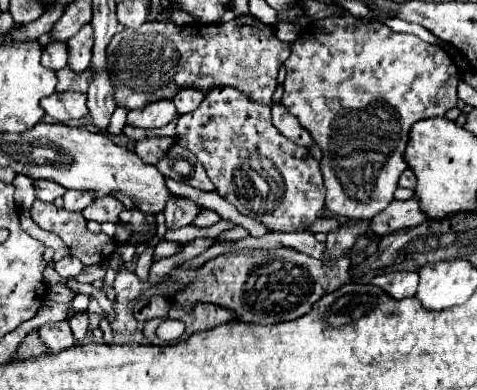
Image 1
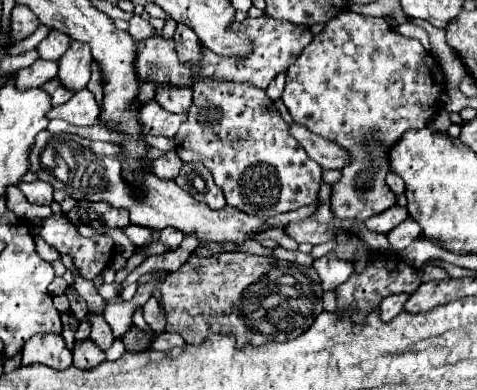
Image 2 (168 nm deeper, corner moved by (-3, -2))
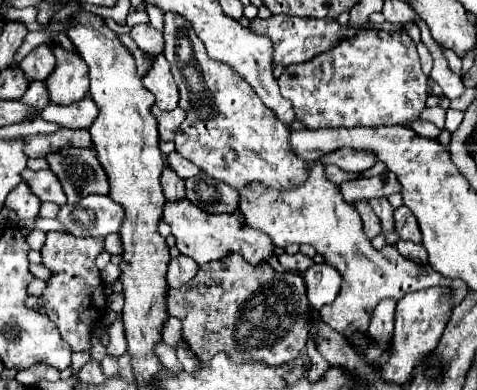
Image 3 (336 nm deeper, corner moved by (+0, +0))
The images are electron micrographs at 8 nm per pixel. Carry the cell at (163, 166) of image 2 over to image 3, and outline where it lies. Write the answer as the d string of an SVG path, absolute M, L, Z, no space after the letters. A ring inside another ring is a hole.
M165 168L163 176L161 176L161 186L163 186L165 198L169 202L175 202L175 200L185 198L185 182L175 172L171 172L169 168Z

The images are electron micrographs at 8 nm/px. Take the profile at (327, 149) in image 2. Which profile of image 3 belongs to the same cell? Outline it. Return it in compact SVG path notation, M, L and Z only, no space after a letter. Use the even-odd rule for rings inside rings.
M335 150L335 154L327 154L327 158L321 158L321 164L337 164L345 172L365 172L377 162L373 150Z

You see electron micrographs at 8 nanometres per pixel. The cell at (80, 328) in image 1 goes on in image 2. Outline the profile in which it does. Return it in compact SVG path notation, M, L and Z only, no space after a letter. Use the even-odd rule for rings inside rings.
M86 338L80 342L74 342L74 364L78 368L92 368L102 360L104 360L104 352L96 346L94 340Z

